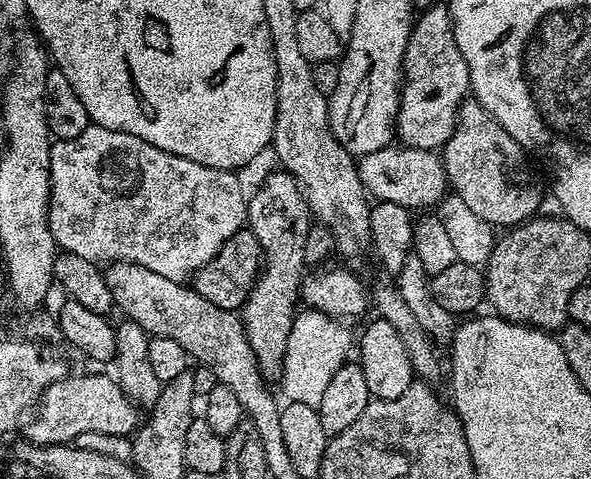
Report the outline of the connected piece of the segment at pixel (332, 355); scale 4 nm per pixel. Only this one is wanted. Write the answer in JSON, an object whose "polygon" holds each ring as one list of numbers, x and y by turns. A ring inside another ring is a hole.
{"polygon":[[308,309,307,313,307,340,305,336,301,333,301,328,295,326,291,330,291,334,287,338,287,350,285,351,285,360,282,362,279,369,279,377,281,376,281,388,285,391,285,400,290,404,295,402,303,402,303,406,311,406,315,409,320,409,321,404,319,403,319,396,323,396,323,388,327,388,325,382,331,382,327,380,330,378,329,374,335,372,335,364,339,362,339,356,345,356,344,354,339,354,341,346,333,346,335,342,331,340,345,340,345,348,351,352,353,348,353,334,352,331,346,329,340,321,333,319,323,312,315,309]]}

